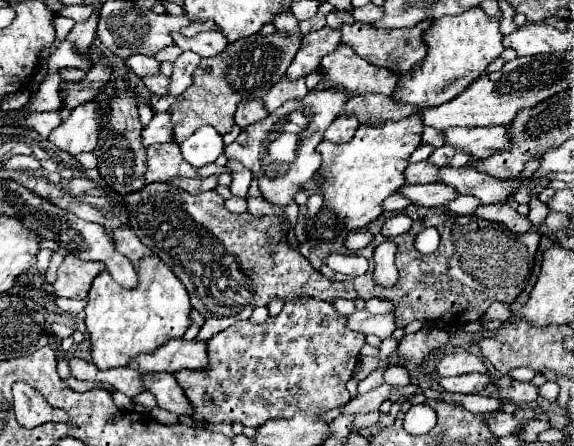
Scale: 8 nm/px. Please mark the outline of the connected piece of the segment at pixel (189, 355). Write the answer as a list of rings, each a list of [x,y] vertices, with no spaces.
[[[173,339],[157,347],[153,353],[133,357],[127,367],[137,369],[141,373],[147,373],[147,371],[173,373],[175,369],[177,371],[179,369],[203,369],[205,365],[207,365],[205,341]]]

